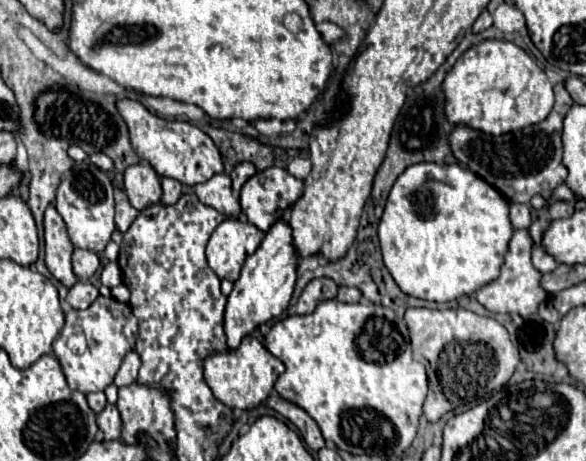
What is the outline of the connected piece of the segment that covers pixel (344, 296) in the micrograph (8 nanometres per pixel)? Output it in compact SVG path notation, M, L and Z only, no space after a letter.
M340 287L336 299L346 301L346 303L358 303L362 299L362 291L356 287Z

